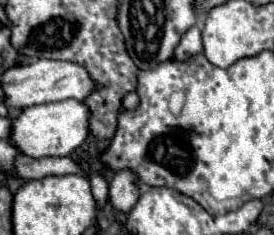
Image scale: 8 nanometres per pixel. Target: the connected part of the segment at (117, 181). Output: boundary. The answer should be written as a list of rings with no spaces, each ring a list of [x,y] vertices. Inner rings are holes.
[[[122,169],[120,173],[116,173],[110,181],[110,201],[114,205],[114,209],[118,211],[130,211],[138,197],[140,197],[140,187],[136,185],[136,173],[132,173],[130,169]]]

